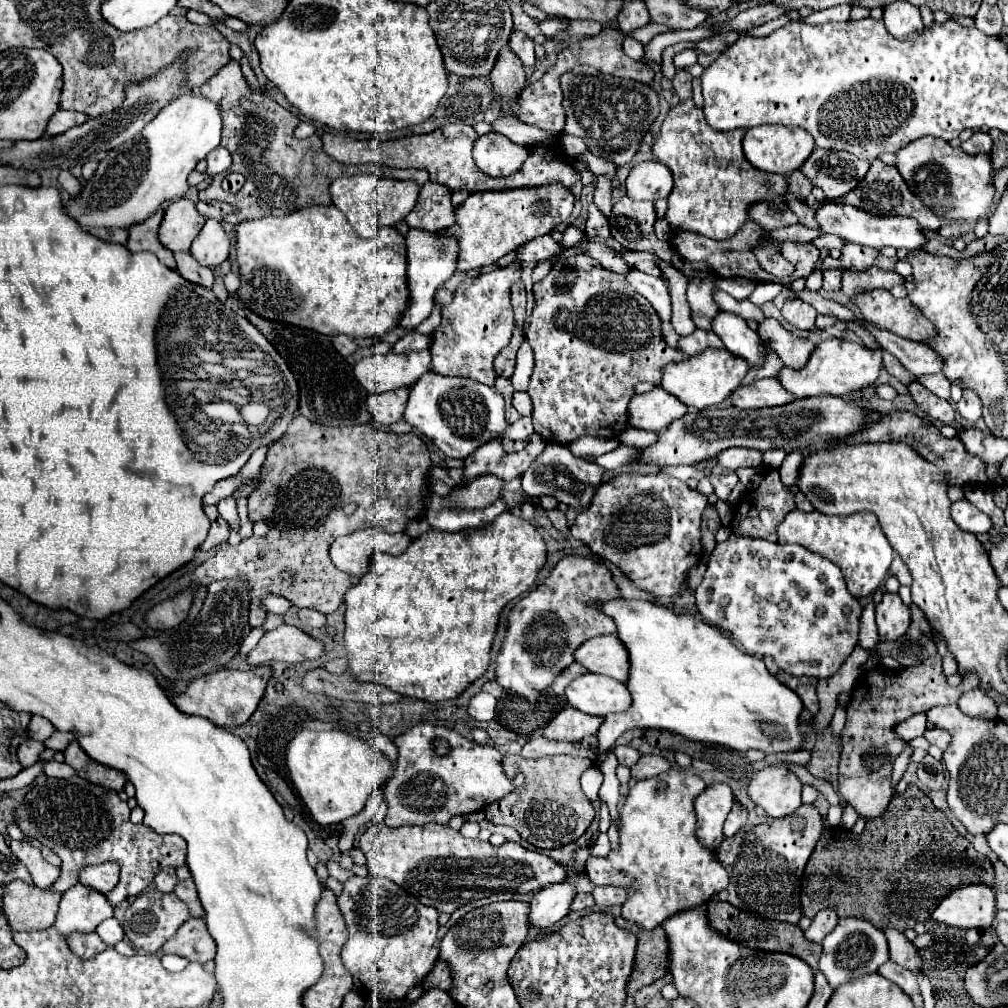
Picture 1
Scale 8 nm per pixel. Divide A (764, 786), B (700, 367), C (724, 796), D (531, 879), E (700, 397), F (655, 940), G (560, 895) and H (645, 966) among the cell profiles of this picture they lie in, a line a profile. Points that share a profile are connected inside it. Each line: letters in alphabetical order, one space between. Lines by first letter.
A
B E
C
D
F H
G

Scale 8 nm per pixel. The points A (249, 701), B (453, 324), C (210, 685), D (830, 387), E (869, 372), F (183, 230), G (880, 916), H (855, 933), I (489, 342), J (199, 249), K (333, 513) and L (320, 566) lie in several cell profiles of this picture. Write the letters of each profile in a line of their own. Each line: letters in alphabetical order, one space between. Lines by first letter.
A C
B I
D E
F
G
H
J
K L

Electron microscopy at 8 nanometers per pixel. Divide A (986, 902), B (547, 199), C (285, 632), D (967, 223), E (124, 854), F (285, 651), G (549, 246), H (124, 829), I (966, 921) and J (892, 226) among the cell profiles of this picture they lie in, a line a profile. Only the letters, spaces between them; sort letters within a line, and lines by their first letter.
A I
B
C F
D
E H
G
J

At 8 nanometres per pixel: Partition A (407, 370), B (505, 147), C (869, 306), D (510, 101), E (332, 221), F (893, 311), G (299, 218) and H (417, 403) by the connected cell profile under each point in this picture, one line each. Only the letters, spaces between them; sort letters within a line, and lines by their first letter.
A
B
C F
D
E G
H

